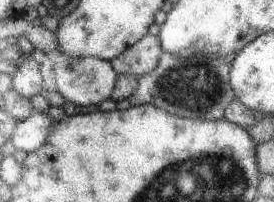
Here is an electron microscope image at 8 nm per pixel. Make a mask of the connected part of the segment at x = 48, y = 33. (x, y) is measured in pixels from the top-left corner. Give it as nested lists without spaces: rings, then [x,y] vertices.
[[[39,28],[36,45],[49,53],[49,57],[57,63],[57,85],[59,91],[73,103],[82,105],[83,107],[99,107],[101,103],[105,103],[107,99],[112,99],[113,93],[117,89],[120,74],[117,73],[115,67],[109,61],[97,59],[97,57],[69,57],[67,53],[63,53],[59,49],[59,41],[57,41],[57,32],[53,32],[47,28]]]

